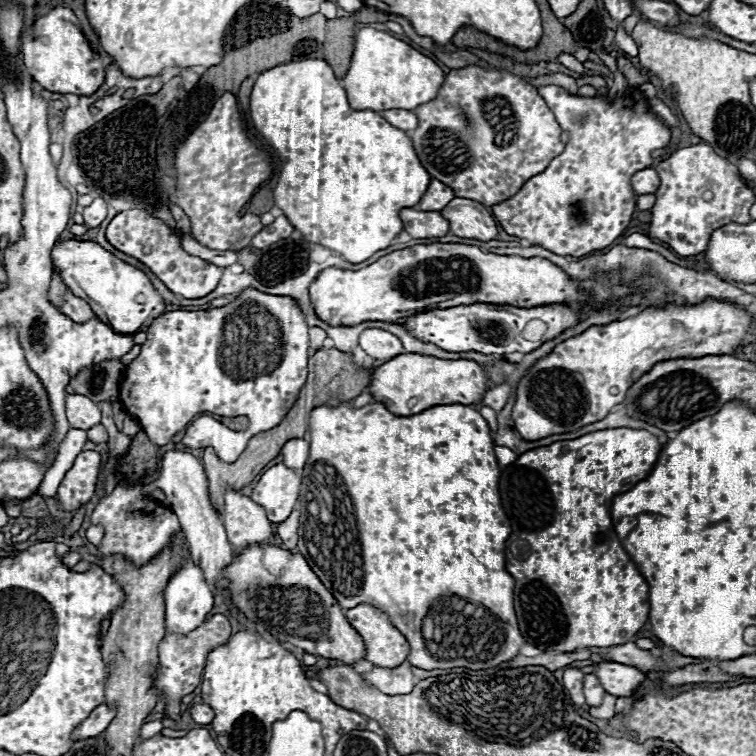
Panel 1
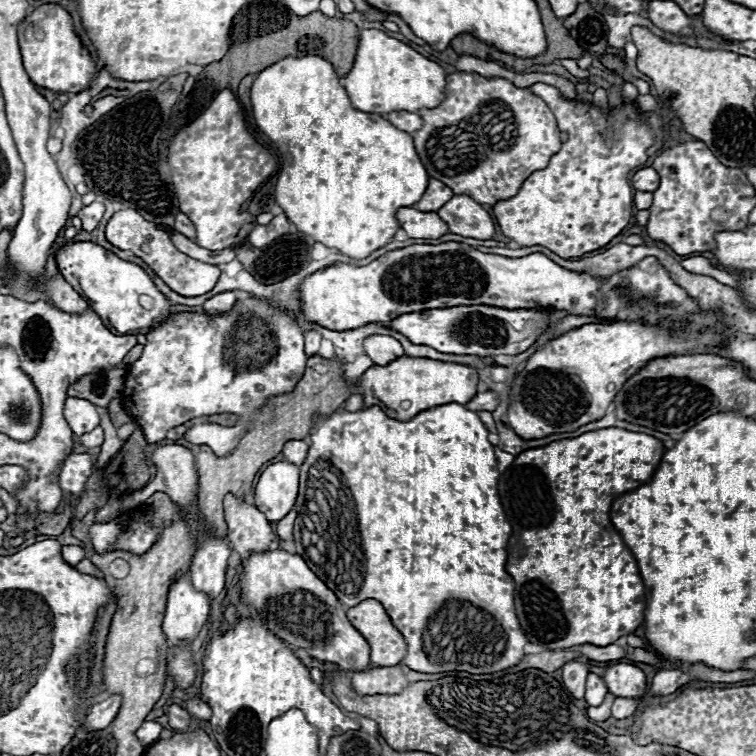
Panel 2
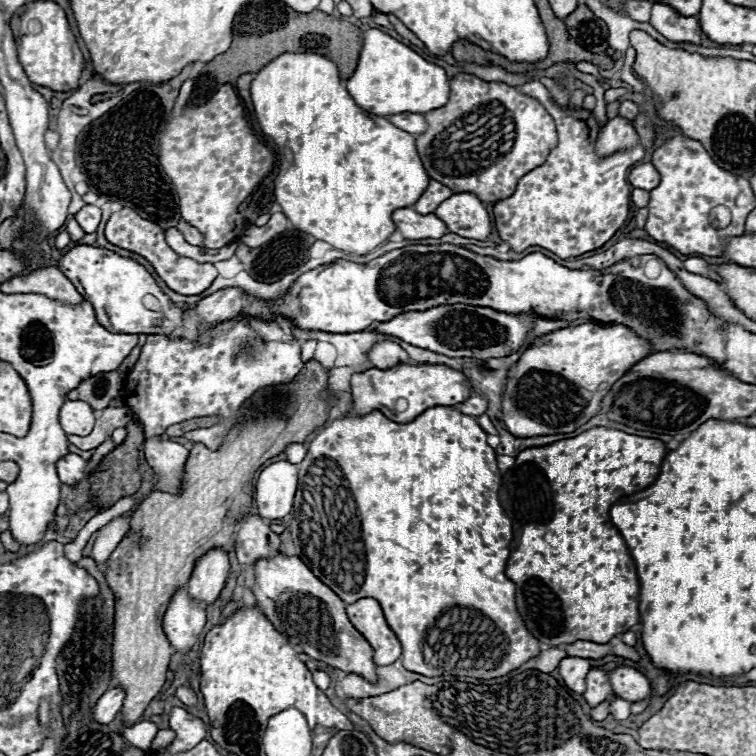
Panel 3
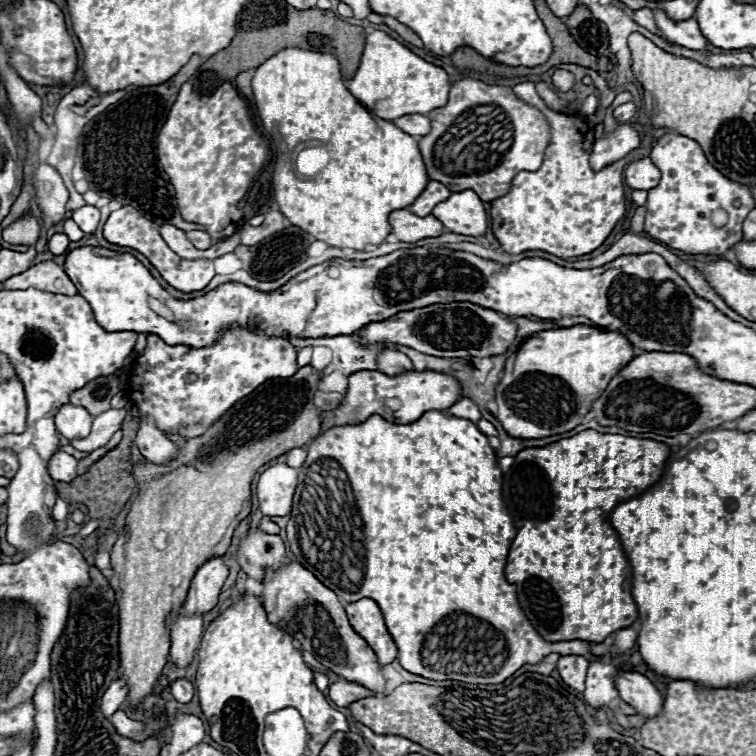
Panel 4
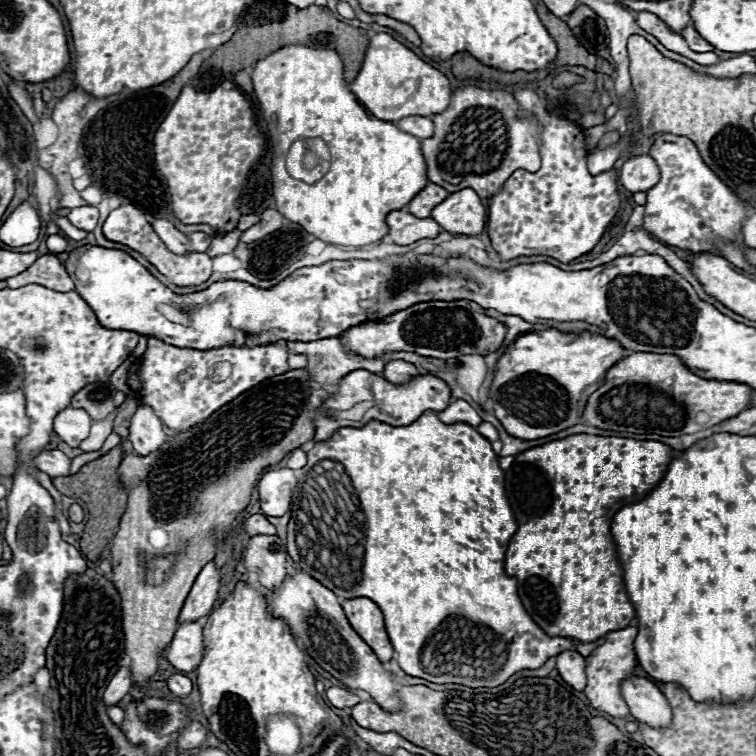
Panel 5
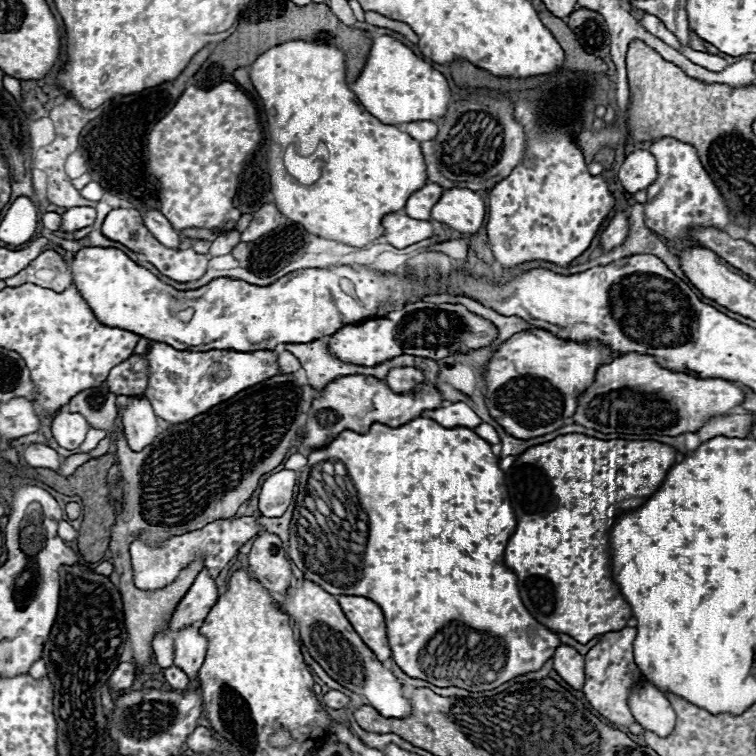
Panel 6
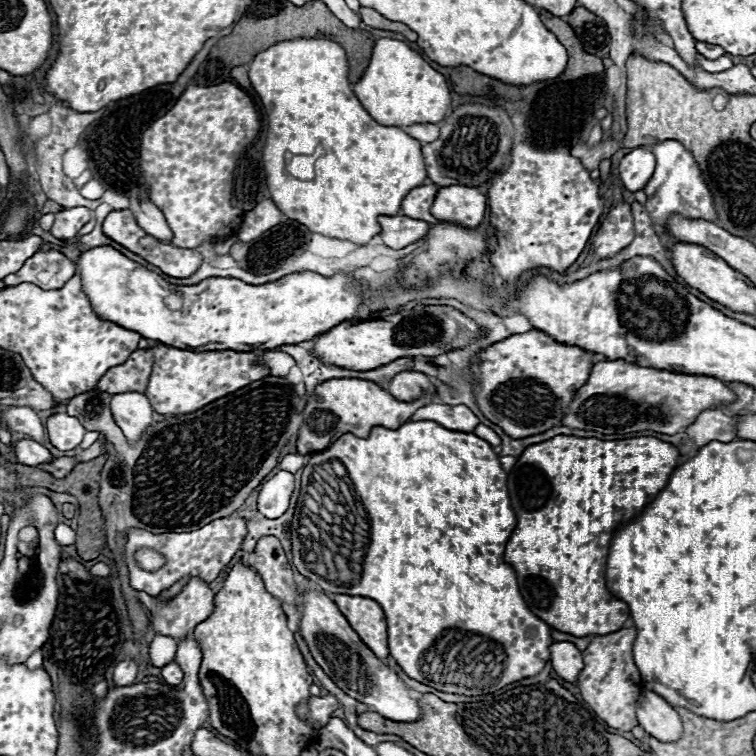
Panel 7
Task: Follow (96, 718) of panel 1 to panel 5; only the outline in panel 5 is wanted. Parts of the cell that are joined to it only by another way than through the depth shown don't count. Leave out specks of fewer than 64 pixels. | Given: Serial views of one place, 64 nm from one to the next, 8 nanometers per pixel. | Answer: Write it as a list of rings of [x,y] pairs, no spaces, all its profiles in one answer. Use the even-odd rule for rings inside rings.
[[[128,668],[118,670],[116,676],[110,680],[106,692],[104,692],[104,704],[106,704],[106,708],[116,706],[118,702],[122,702],[122,698],[130,692],[130,688],[132,688],[132,678],[130,678]]]

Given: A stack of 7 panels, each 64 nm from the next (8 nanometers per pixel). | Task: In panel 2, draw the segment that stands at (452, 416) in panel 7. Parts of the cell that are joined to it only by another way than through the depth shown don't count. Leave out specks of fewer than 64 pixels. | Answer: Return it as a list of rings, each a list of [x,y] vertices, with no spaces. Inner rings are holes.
[[[488,390],[488,392],[480,392],[480,394],[476,394],[476,396],[466,404],[466,408],[472,408],[474,412],[480,412],[480,410],[490,410],[490,412],[494,412],[498,404],[500,404],[498,392]]]

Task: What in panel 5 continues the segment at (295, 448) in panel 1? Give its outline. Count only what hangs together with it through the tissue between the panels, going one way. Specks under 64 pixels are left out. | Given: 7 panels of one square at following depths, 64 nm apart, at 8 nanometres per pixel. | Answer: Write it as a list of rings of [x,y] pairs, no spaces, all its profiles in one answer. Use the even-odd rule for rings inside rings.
[[[300,448],[292,450],[292,454],[290,454],[290,458],[288,458],[288,468],[300,470],[304,464],[306,464],[306,452],[302,452]]]

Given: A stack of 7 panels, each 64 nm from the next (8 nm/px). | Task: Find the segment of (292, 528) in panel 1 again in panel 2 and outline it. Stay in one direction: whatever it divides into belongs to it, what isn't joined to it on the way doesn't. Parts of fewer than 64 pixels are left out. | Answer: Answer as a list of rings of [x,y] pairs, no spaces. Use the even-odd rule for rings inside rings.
[[[292,510],[284,520],[280,520],[278,522],[278,526],[276,526],[276,532],[278,532],[278,536],[282,538],[282,540],[294,540],[294,536],[292,536],[292,528],[294,528],[294,520],[296,520],[296,512]]]

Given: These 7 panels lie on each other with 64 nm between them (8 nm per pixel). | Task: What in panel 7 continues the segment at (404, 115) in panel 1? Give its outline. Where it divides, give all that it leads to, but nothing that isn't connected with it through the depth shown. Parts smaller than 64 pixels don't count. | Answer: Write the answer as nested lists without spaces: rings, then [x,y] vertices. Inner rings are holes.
[[[412,124],[412,126],[404,126],[402,130],[408,132],[412,138],[416,138],[416,140],[422,142],[422,144],[436,140],[436,136],[440,134],[436,124]]]

